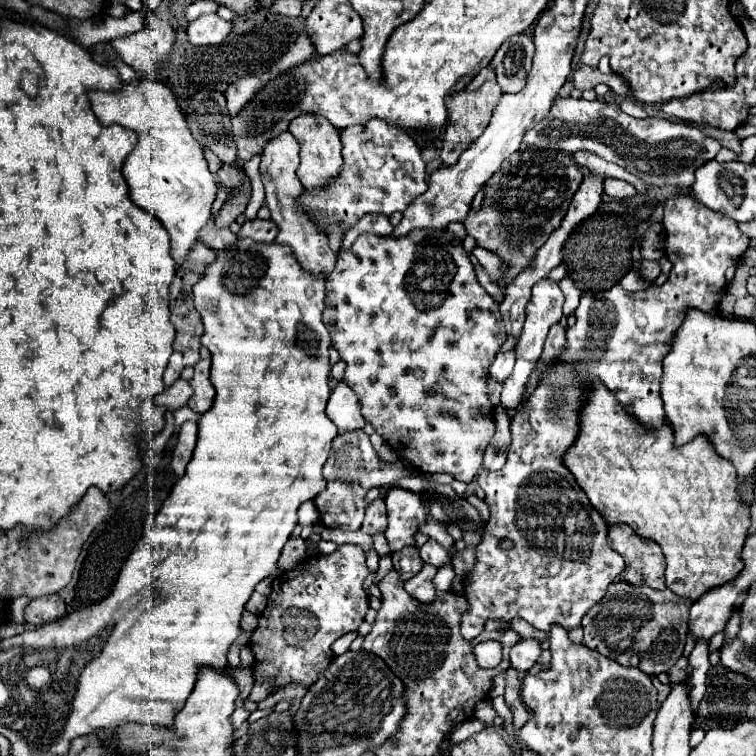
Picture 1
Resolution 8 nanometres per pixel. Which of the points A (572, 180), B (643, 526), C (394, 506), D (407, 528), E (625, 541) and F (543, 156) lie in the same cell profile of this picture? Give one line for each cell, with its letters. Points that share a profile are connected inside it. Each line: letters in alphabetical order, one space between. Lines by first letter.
A F
B
C D
E

